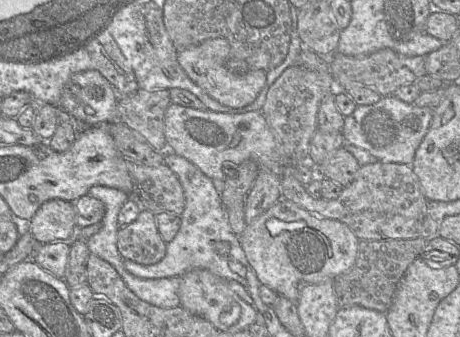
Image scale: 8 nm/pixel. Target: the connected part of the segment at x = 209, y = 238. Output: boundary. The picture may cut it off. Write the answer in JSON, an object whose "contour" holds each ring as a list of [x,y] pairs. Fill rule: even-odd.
{"contour":[[[167,149],[163,153],[164,163],[177,176],[184,191],[185,208],[180,215],[181,225],[173,240],[166,244],[166,254],[161,261],[153,265],[141,265],[124,260],[125,270],[142,279],[158,279],[181,277],[194,269],[206,269],[225,280],[240,283],[252,298],[255,309],[258,309],[258,302],[262,301],[259,296],[259,288],[262,284],[246,258],[239,236],[234,234],[230,227],[227,210],[223,206],[220,193],[213,185],[213,180],[197,166],[171,150]],[[220,242],[229,243],[230,249],[227,255],[219,255],[215,252]]]}

